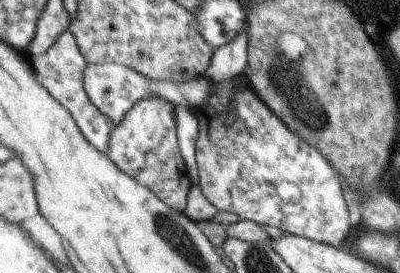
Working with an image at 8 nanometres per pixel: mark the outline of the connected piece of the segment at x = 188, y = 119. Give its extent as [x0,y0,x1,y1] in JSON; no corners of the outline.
[173,105,198,183]

